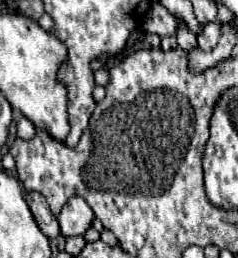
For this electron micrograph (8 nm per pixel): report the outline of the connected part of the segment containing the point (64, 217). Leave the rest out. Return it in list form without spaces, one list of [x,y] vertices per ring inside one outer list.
[[[71,197],[65,203],[65,207],[61,209],[61,213],[57,215],[57,219],[59,219],[61,235],[63,237],[75,237],[75,235],[83,235],[91,227],[93,211],[85,203],[85,199]]]

